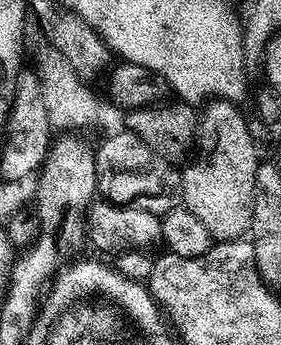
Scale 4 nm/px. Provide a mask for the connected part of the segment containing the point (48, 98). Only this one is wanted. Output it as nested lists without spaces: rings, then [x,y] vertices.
[[[46,49],[39,60],[37,73],[43,86],[43,102],[46,103],[48,121],[59,132],[95,130],[100,137],[115,137],[126,131],[124,109],[115,106],[108,97],[95,94],[86,84],[71,62],[63,54]]]

